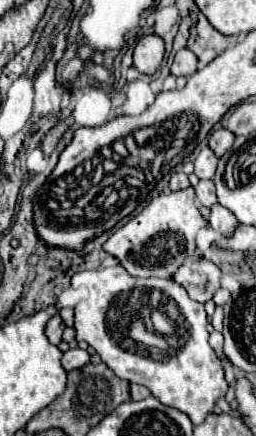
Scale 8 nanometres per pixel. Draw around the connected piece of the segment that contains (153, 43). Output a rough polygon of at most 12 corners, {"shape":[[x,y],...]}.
{"shape":[[147,35],[133,51],[133,67],[153,75],[165,55],[163,39]]}

